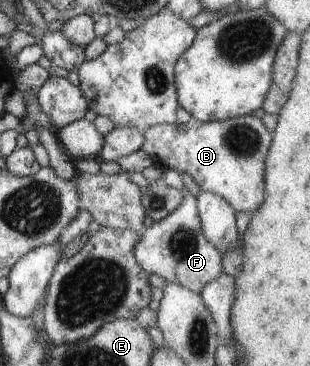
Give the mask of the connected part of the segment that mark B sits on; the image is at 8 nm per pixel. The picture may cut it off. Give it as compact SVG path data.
M179 106L174 123L154 125L145 130L141 149L162 170L189 174L198 183L200 191L221 196L235 212L254 216L266 198L264 160L272 142L270 134L262 121L253 115L201 123Z

